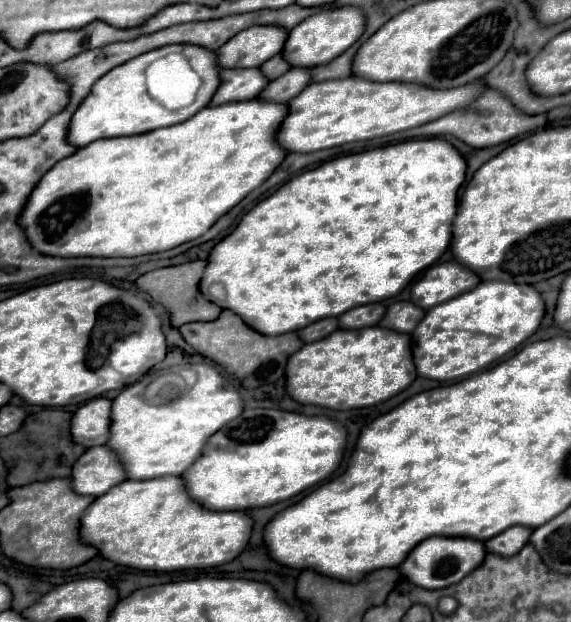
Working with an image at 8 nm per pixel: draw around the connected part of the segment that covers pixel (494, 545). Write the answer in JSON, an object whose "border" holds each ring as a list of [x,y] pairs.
{"border":[[[512,526],[512,528],[504,530],[502,534],[486,540],[484,542],[486,552],[498,554],[498,556],[514,556],[524,548],[524,544],[530,538],[530,532],[532,530],[528,530],[524,526]]]}

